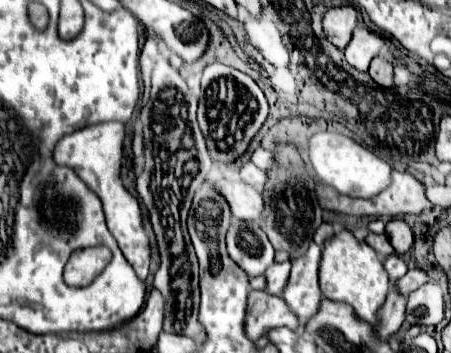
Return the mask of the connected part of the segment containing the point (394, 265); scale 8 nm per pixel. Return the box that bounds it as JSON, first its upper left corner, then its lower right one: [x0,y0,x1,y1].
[383,254,407,280]

